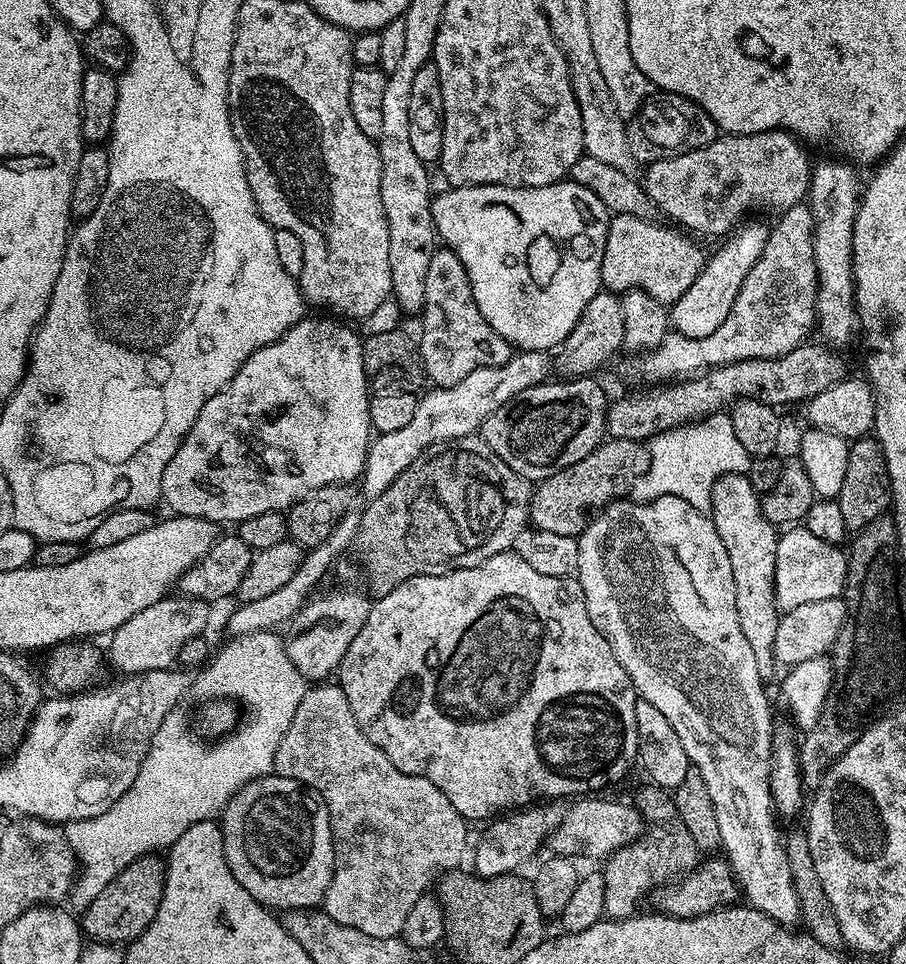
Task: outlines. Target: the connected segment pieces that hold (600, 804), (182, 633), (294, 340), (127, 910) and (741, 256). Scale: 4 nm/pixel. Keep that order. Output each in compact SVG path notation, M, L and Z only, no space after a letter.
M576 798L571 801L569 808L563 809L560 824L548 835L546 841L547 851L554 856L589 856L597 862L603 861L622 846L632 844L640 836L644 835L644 819L640 817L640 811L631 803L623 804L620 800L600 800L604 798Z
M169 594L163 600L154 602L154 606L138 610L134 618L130 618L111 633L109 640L112 641L108 644L108 652L106 648L107 663L111 667L113 664L120 674L173 667L177 663L182 646L204 632L202 630L208 624L208 608L209 605L205 601Z
M301 318L293 324L292 329L281 336L280 339L272 344L262 346L230 378L230 382L214 398L202 406L194 426L190 426L190 434L178 446L174 458L166 465L166 474L162 474L162 490L160 491L163 503L172 507L171 511L177 516L193 516L210 520L217 526L223 526L227 520L239 522L248 518L254 518L255 515L266 514L267 511L281 512L293 508L302 498L314 494L314 490L322 490L331 484L347 485L348 480L352 480L361 475L364 470L364 463L368 457L368 445L374 439L374 429L370 422L370 410L368 402L370 399L370 389L366 370L364 369L364 340L355 332L355 327L341 322L336 318L327 318L328 320L308 320Z
M156 854L143 856L141 860L126 866L126 870L122 870L122 874L111 880L106 890L102 890L102 894L98 894L98 898L83 909L79 917L83 935L98 944L117 946L127 946L137 940L148 929L150 922L154 922L154 914L158 914L164 893L165 867L165 861Z
M752 218L741 223L721 243L725 244L713 256L711 253L707 257L703 270L694 278L690 290L686 290L678 302L670 305L671 331L686 334L686 338L706 338L706 334L714 334L714 330L726 322L726 314L730 314L730 306L734 306L734 298L738 298L742 282L746 282L746 274L750 274L768 241L769 225L759 224L756 220L759 219Z

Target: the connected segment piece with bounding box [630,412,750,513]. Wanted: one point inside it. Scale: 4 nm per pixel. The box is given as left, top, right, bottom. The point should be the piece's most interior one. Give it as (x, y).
(685, 462)

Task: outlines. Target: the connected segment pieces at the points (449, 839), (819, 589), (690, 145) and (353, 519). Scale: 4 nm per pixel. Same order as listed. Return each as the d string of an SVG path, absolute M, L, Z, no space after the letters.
M320 682L309 687L308 693L302 698L302 702L298 702L298 710L294 710L290 730L284 732L282 742L278 746L278 754L274 754L274 772L275 775L282 778L296 780L306 788L313 788L315 792L319 792L321 798L324 799L324 805L328 807L336 861L334 862L332 881L324 895L322 910L326 914L330 914L330 918L334 918L334 922L338 922L342 926L348 926L350 930L358 930L370 938L378 938L379 940L399 936L410 909L414 907L414 902L418 902L418 898L425 896L431 889L428 887L431 886L432 879L434 879L434 884L437 877L459 869L463 865L460 863L466 860L466 853L470 848L470 840L468 844L469 825L464 817L458 814L458 810L454 810L450 798L446 798L446 794L442 794L442 790L438 790L438 786L434 786L434 782L430 782L421 776L411 776L395 768L390 762L390 758L386 758L386 754L382 754L382 750L378 750L378 746L374 746L374 742L370 742L370 738L366 738L366 734L362 734L362 730L354 718L354 710L350 710L350 702L346 702L346 694L335 683Z
M792 526L776 542L774 558L774 594L776 607L784 612L794 610L806 602L834 599L841 595L848 580L848 556L839 544L831 544L803 526Z
M660 92L659 95L651 97L636 115L627 121L625 128L630 152L640 166L665 160L680 152L710 146L710 142L718 139L718 129L710 114L706 114L706 110L702 110L702 106L694 101L673 92Z
M349 510L344 513L326 542L322 542L317 548L309 548L304 552L304 560L298 570L282 586L282 590L276 591L275 594L268 595L267 598L258 598L258 602L246 602L236 606L232 612L232 617L228 620L228 636L235 638L245 636L251 632L266 632L269 630L279 629L279 624L287 625L295 617L296 613L308 603L310 597L317 591L316 583L327 574L332 563L343 554L344 551L353 547L356 532L360 528L360 512Z

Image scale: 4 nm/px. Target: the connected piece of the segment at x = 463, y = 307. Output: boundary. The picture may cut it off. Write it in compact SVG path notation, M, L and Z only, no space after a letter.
M441 247L430 258L430 267L426 269L426 294L424 295L424 329L418 335L420 358L424 361L424 374L438 388L449 388L466 374L486 366L502 366L514 354L512 345L507 344L496 333L494 326L482 318L478 302L470 290L470 278L466 266L458 262L458 254L449 248Z

